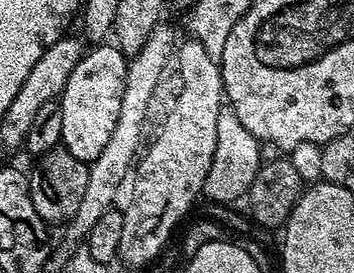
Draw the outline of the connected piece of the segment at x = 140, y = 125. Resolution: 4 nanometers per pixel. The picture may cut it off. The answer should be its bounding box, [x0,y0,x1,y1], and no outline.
[67,21,178,245]

